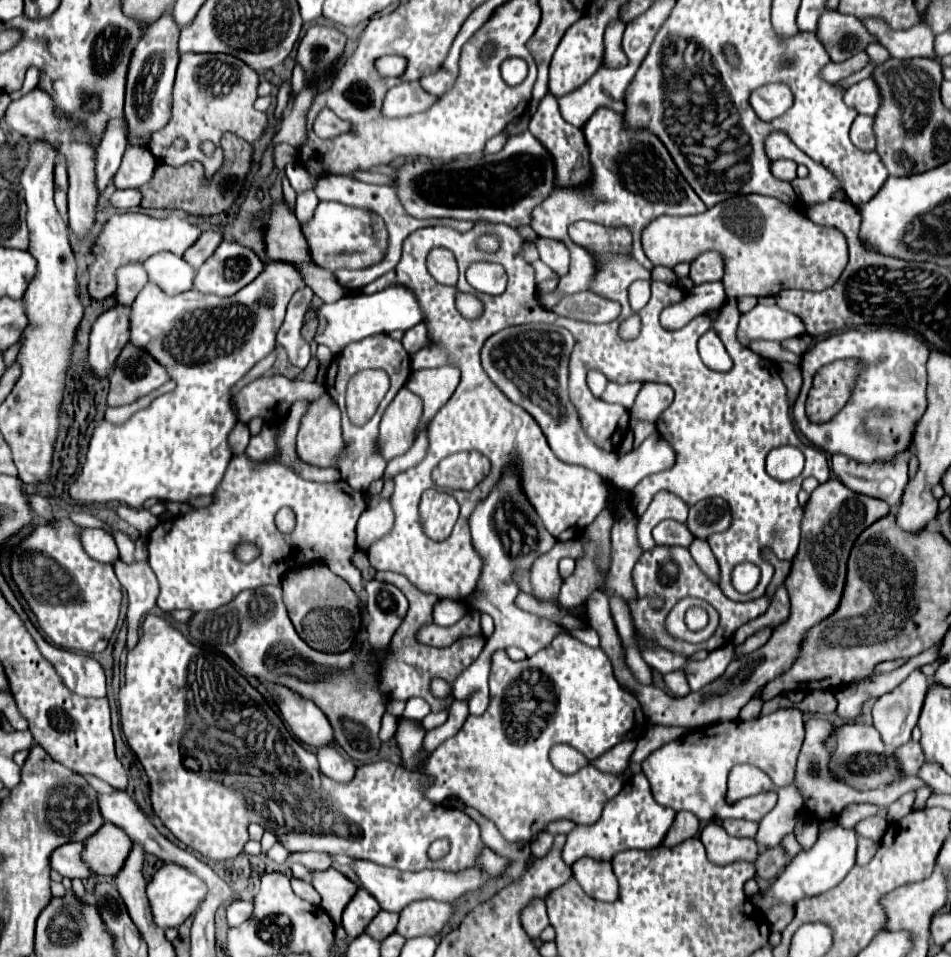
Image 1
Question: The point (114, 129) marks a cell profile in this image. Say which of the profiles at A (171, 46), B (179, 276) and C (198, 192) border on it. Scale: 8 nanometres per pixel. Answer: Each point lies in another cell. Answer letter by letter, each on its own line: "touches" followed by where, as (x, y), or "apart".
A: touches (126, 130)
B: apart
C: apart

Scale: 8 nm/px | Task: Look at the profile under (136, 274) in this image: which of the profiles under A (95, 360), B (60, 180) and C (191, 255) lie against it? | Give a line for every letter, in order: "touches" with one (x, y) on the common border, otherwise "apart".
A: touches (123, 304)
B: apart
C: apart

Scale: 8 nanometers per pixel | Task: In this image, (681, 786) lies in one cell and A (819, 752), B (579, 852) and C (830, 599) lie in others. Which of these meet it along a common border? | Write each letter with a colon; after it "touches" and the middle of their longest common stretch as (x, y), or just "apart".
A: touches (800, 749)
B: touches (653, 796)
C: touches (713, 722)

